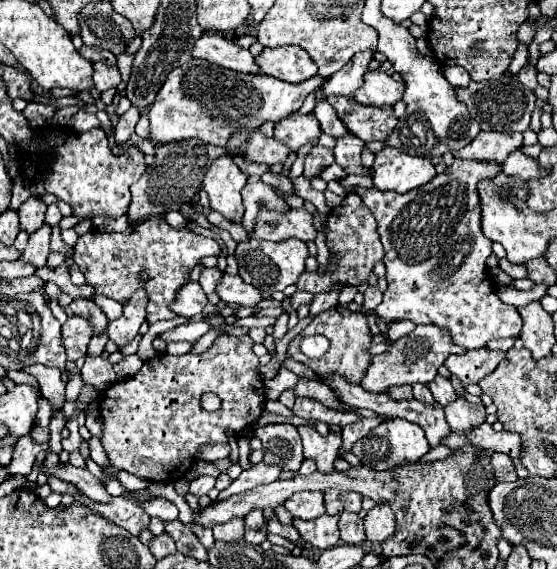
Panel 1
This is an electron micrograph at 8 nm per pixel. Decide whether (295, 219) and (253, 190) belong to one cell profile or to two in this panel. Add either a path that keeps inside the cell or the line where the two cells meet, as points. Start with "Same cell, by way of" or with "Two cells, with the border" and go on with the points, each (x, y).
Two cells, with the border (250, 234), (256, 225), (257, 216), (263, 210), (263, 207), (279, 212), (289, 211), (290, 208)

